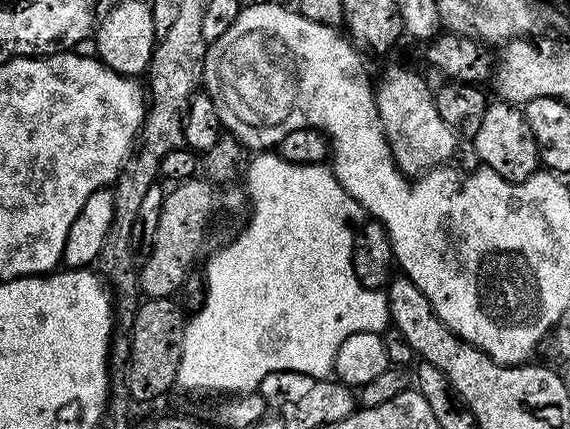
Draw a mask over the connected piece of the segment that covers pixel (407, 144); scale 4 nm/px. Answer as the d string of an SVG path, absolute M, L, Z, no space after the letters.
M400 65L390 66L384 73L384 79L379 81L375 88L376 111L379 113L380 126L384 131L384 137L392 149L392 159L396 168L409 178L423 176L428 170L445 164L458 149L458 139L455 128L445 123L438 115L437 105L433 90L420 77Z

